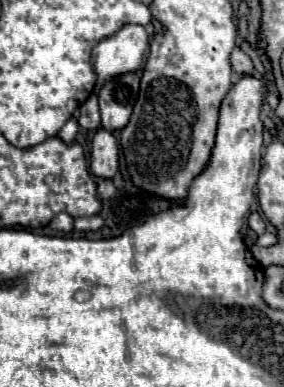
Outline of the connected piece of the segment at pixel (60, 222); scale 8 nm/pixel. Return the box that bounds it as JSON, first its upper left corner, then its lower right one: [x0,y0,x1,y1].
[49,213,73,233]

